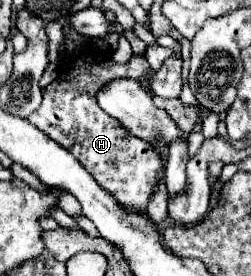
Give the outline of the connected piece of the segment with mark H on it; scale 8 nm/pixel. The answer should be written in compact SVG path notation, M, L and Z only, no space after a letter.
M94 51L66 55L60 77L42 89L42 105L36 113L32 113L32 117L28 117L28 121L52 141L58 141L58 145L68 149L74 157L80 157L82 167L122 205L136 205L136 209L144 209L144 213L162 171L160 157L148 141L132 137L132 133L122 129L118 121L104 113L96 105L96 93L100 91L100 81L102 85L116 77L132 77L142 81L148 77L148 73L148 61L142 55L134 55L124 65L114 63L110 53L104 53L102 57Z

